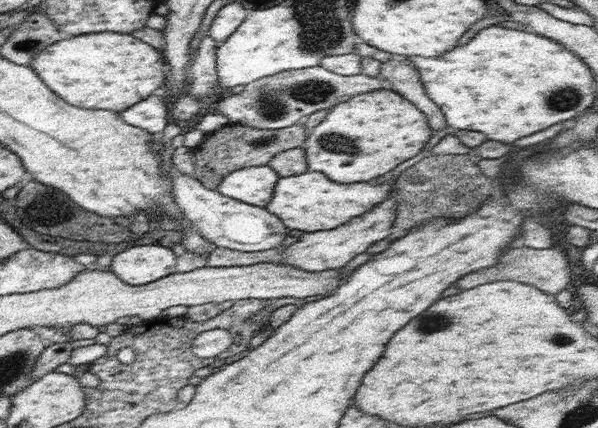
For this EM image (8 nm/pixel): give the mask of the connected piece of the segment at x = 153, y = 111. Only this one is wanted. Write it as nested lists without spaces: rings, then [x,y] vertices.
[[[150,95],[148,99],[136,103],[120,113],[122,119],[133,125],[144,129],[152,135],[161,135],[164,127],[168,125],[168,107],[162,96]]]

